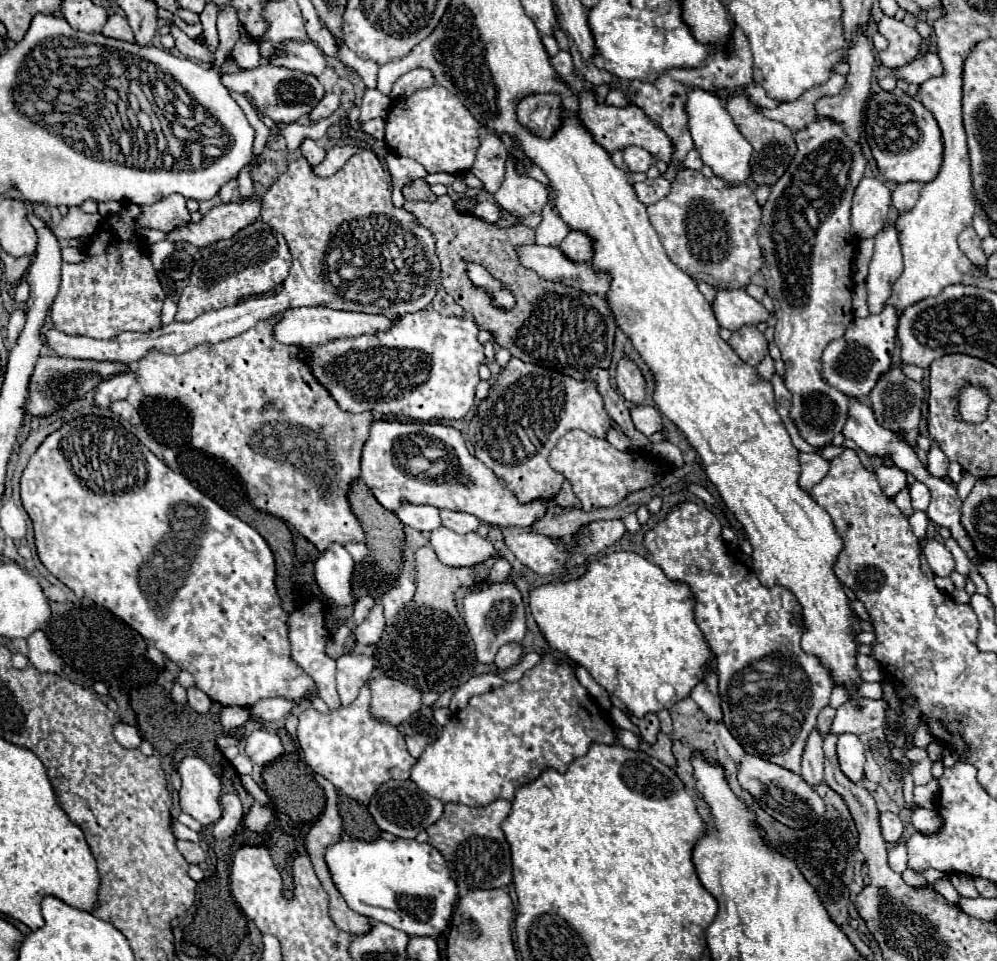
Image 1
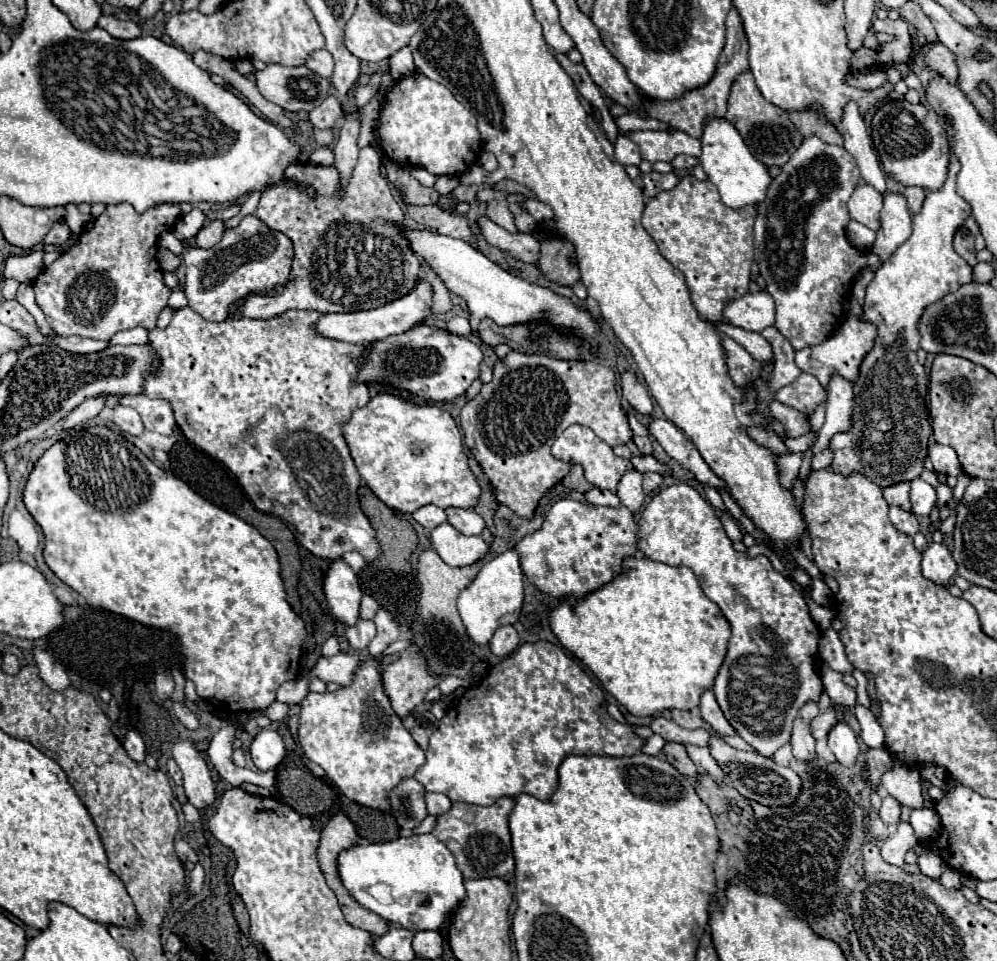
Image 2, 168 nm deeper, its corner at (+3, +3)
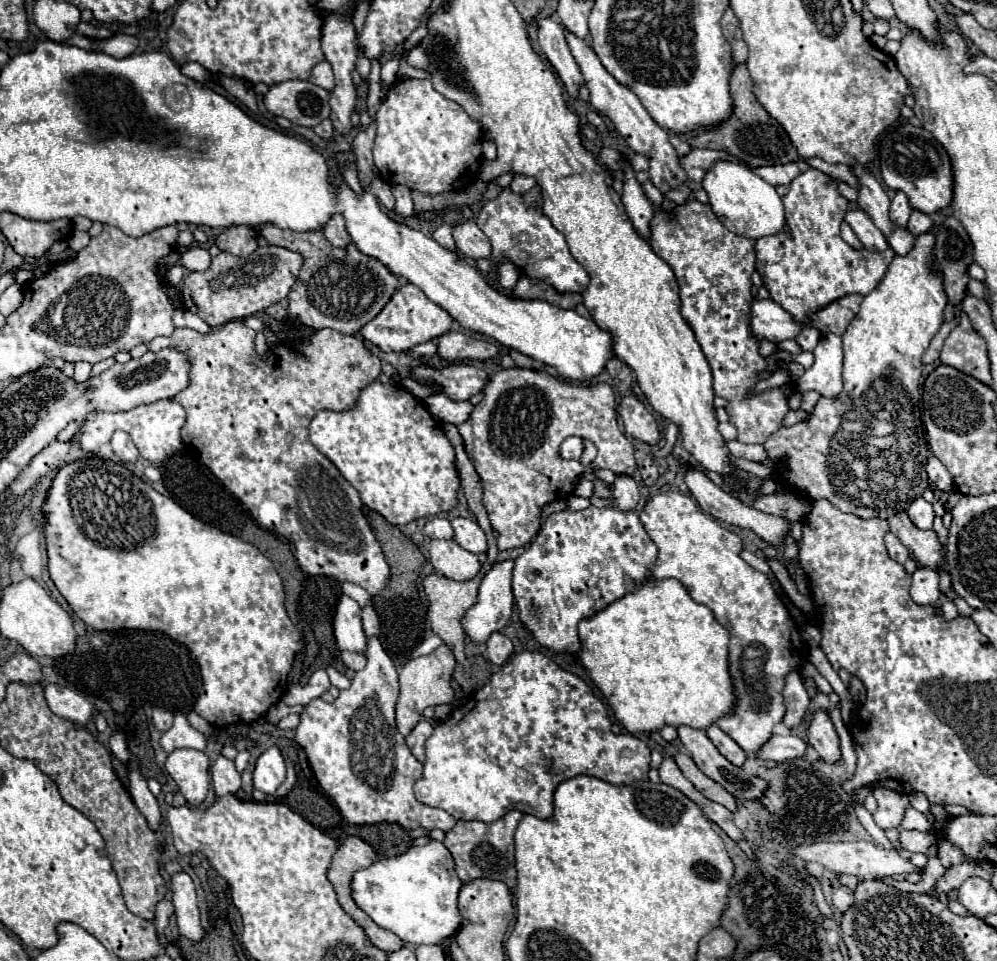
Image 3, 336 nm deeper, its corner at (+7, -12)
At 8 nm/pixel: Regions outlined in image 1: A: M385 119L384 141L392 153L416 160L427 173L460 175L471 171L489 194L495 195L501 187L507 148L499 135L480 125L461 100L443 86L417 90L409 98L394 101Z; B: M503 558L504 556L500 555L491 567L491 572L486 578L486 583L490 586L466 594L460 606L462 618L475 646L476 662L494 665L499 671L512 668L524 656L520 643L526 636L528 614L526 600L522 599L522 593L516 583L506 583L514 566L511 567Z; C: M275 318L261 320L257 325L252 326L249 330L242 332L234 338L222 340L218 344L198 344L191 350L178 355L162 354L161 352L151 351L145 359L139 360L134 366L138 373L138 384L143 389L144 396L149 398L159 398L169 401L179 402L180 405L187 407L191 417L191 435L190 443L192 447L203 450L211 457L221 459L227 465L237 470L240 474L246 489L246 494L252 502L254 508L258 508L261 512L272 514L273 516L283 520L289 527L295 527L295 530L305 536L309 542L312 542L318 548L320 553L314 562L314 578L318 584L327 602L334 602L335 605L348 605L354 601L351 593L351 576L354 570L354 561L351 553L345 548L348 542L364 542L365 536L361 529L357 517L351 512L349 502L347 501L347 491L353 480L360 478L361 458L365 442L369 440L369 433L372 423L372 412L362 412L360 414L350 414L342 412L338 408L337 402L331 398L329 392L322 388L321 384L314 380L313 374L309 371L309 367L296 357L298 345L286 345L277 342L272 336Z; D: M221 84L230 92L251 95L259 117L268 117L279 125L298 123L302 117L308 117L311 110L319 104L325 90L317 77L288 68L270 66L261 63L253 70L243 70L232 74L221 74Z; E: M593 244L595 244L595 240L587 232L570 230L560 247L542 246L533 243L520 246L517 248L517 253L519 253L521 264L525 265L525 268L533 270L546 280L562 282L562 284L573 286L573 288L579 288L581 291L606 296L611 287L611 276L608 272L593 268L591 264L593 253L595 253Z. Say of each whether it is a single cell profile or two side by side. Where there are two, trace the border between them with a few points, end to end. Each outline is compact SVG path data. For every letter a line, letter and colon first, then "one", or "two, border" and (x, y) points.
A: two, border (480, 125), (477, 128), (479, 144), (470, 170)
B: two, border (519, 643), (505, 643), (496, 652), (493, 660), (494, 664)
C: two, border (344, 545), (331, 541), (320, 551)
D: one
E: two, border (560, 247), (570, 259), (590, 261)

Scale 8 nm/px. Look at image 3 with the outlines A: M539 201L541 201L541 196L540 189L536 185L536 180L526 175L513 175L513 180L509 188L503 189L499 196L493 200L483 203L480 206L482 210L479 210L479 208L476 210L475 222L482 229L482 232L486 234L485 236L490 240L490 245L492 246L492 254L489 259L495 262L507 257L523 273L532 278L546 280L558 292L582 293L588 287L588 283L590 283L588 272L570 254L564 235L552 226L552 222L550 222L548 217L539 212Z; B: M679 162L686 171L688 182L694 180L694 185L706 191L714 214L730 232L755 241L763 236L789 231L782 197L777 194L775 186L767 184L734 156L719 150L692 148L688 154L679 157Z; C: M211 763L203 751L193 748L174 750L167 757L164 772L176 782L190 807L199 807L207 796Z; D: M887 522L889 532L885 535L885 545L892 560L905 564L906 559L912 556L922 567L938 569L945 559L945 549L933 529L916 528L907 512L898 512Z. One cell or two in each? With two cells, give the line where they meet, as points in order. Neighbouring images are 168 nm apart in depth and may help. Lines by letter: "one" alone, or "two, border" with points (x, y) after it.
A: two, border (536, 187), (532, 187), (523, 195), (517, 195), (508, 189)
B: two, border (738, 161), (718, 159), (703, 174), (699, 184)
C: one
D: two, border (889, 531), (901, 541), (912, 555)

